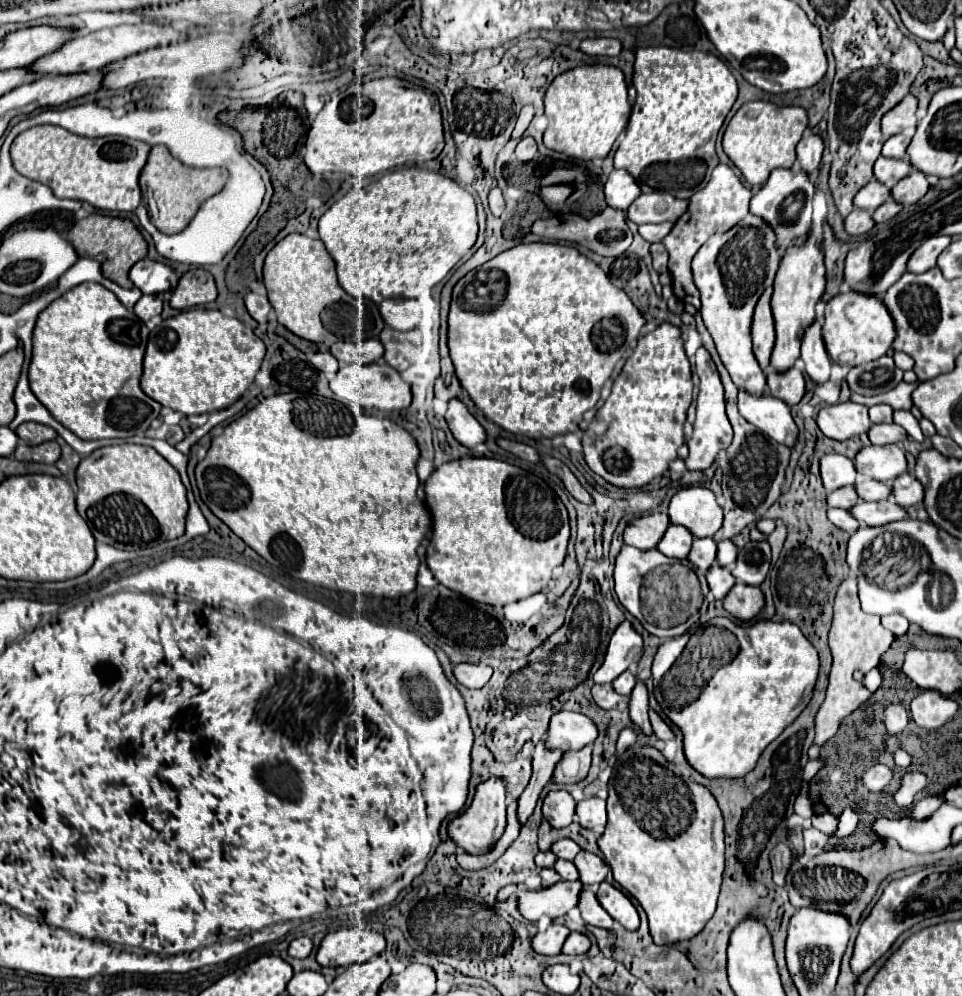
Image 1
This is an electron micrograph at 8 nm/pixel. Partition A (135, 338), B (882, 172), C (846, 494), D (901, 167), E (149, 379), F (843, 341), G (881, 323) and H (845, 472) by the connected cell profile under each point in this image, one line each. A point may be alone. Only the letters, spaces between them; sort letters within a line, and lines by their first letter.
A
B D
C
E
F G
H

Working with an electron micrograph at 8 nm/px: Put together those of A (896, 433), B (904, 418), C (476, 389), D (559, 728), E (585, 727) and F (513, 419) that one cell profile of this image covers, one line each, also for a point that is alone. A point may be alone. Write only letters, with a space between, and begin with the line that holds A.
A
B
C F
D E

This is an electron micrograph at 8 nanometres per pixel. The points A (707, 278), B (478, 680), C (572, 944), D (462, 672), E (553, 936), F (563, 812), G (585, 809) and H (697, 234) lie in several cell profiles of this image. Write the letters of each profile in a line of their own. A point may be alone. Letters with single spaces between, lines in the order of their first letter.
A
B D
C
E
F
G
H

